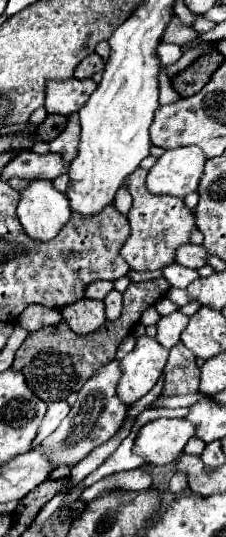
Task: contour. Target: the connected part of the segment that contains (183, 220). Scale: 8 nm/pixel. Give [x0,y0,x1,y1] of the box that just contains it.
[120,169,196,271]

